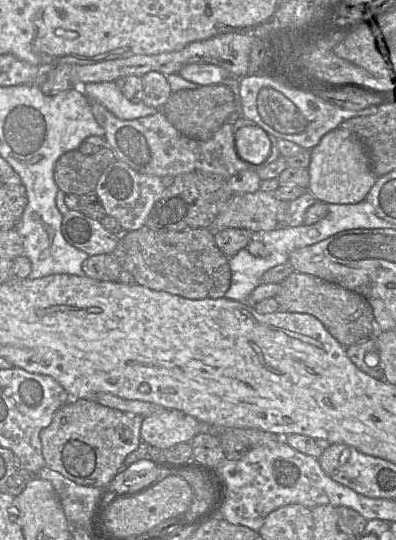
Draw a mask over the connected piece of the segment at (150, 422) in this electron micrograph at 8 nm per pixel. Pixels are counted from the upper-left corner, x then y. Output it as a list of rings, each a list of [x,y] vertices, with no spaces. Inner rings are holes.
[[[165,409],[145,417],[140,428],[141,441],[160,450],[191,442],[198,433],[199,421],[177,409]]]

